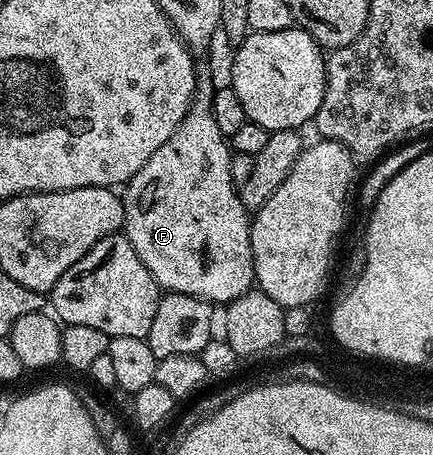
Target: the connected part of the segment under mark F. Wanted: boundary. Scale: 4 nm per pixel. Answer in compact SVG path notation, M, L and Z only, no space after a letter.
M203 79L196 84L195 98L191 100L191 110L185 115L185 119L181 119L181 123L173 135L169 135L169 139L165 139L165 143L161 143L161 147L157 147L157 151L153 151L153 155L145 167L141 167L141 171L137 171L137 175L133 175L131 180L127 182L122 190L123 199L123 229L125 236L129 239L129 243L133 243L133 251L137 251L137 255L141 259L141 263L145 263L145 267L153 275L153 279L159 285L160 290L168 293L184 293L190 297L200 297L202 301L208 303L226 303L235 301L241 294L248 292L256 284L255 280L255 264L253 263L253 251L251 250L251 222L249 210L243 206L243 200L239 198L237 186L233 183L233 179L229 175L229 159L232 150L229 148L228 138L224 137L214 115L211 114L211 99L213 88L210 80Z

